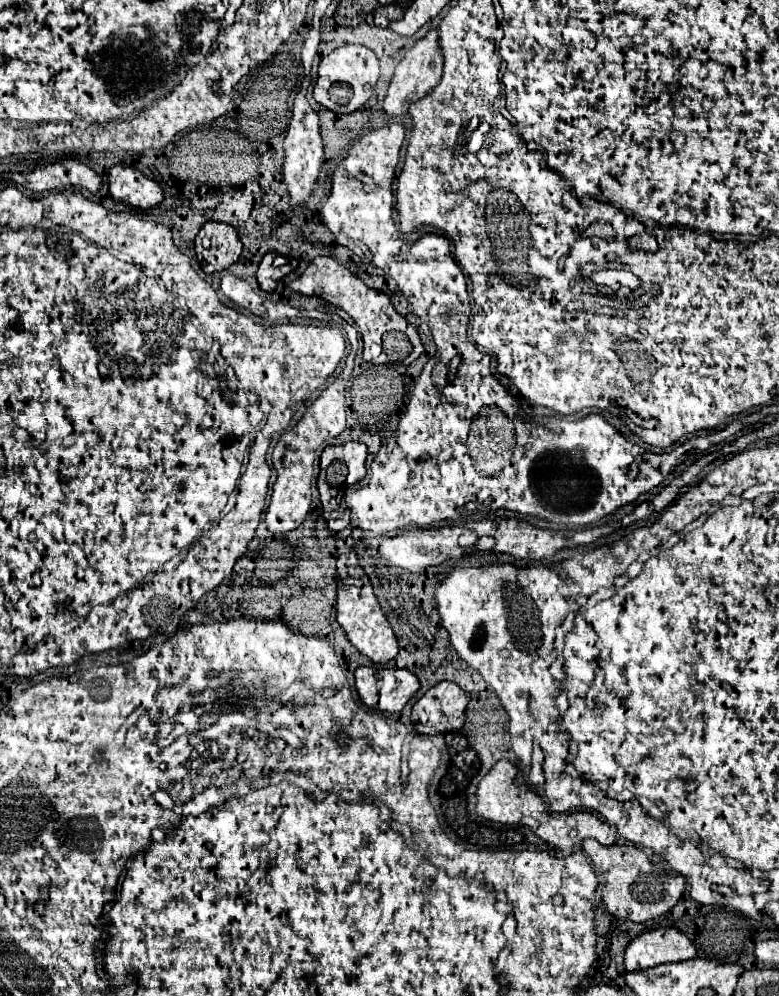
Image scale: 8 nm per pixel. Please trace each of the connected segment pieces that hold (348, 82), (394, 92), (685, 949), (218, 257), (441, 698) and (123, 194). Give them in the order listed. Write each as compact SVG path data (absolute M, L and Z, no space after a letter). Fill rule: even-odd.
M342 45L334 49L330 55L322 57L318 65L318 81L314 87L314 99L330 111L352 113L370 99L374 85L378 81L378 75L380 75L378 57L372 49L364 45Z
M434 27L422 39L418 39L414 43L414 47L406 53L406 57L398 63L396 73L390 81L388 95L384 99L384 111L388 115L404 115L414 101L418 101L422 95L426 95L432 87L436 87L440 83L442 65L444 65L444 55L442 55L440 41L438 41L438 29Z
M654 929L632 939L624 951L626 971L640 971L670 961L696 957L696 947L678 929Z
M206 221L196 235L196 257L204 273L212 275L228 269L238 261L242 253L242 241L234 227L218 221ZM202 239L210 239L210 247L202 245Z
M440 681L412 705L410 719L418 733L458 731L464 725L464 711L470 695L456 683Z
M118 163L108 171L108 191L114 199L134 207L154 207L164 199L162 187L136 167Z

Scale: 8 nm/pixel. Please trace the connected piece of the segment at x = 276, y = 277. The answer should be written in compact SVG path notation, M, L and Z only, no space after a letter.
M266 253L258 265L258 271L256 271L256 279L260 283L260 289L262 291L274 291L276 289L276 283L286 275L290 273L286 267L272 267L272 257L274 253Z

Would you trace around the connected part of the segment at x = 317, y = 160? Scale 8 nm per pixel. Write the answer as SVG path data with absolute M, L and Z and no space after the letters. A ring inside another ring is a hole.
M298 93L294 97L292 117L288 121L288 129L286 129L286 137L284 137L284 165L282 165L282 175L284 175L284 183L288 185L292 205L302 205L308 201L308 197L314 189L314 181L322 167L322 153L324 151L322 151L322 139L320 139L318 113L310 107L306 95Z

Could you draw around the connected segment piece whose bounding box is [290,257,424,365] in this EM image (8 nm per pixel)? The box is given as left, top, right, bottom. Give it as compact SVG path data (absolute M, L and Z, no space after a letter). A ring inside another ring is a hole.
M316 257L310 261L306 271L290 283L290 287L296 293L302 295L316 295L322 297L324 301L340 307L346 311L346 305L350 307L350 317L354 319L362 343L364 343L364 359L372 363L390 363L390 361L400 361L400 363L412 363L424 353L424 347L420 343L418 331L402 317L396 313L392 301L386 297L384 291L370 289L364 285L364 281L354 275L346 265L334 261L332 257Z

